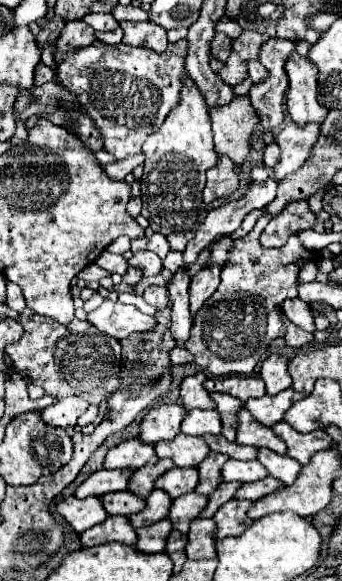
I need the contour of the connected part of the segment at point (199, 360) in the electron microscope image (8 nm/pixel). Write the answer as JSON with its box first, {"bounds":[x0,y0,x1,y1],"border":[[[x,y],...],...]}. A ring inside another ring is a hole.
{"bounds":[186,216,320,376],"border":[[[261,216],[252,232],[238,238],[222,268],[222,282],[214,296],[196,312],[194,326],[186,350],[194,356],[194,364],[214,376],[252,374],[274,338],[284,338],[286,326],[280,320],[280,306],[286,298],[296,296],[296,276],[300,266],[318,260],[320,252],[302,246],[298,234],[292,234],[282,248],[264,248],[258,238],[272,216]]]}

